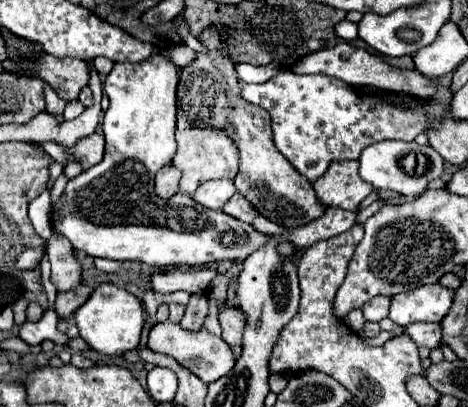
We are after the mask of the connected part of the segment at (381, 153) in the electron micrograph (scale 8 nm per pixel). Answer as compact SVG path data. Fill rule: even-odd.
M398 140L376 142L368 148L364 148L364 152L360 156L360 176L366 182L370 182L374 188L394 190L404 196L420 196L428 188L428 184L436 178L442 178L442 174L444 174L444 158L432 146L418 146L416 142L398 142ZM410 152L422 152L428 158L428 172L424 176L410 176L404 172L400 160Z

